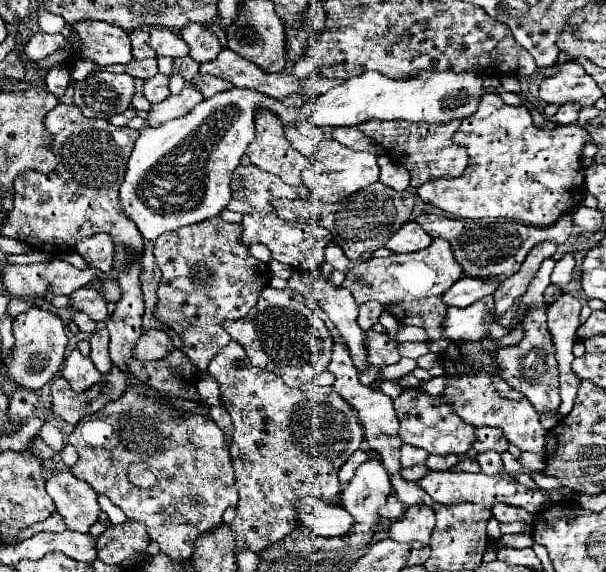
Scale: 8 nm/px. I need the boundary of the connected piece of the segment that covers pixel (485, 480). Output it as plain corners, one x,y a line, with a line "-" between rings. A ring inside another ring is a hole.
427,472
427,476
423,476
417,482
435,502
439,504
459,504
459,502
475,502
475,504
483,504
487,508
491,508
497,502
509,504
509,506
521,506
527,508
529,512
541,512
543,508
547,508
551,504
551,498
543,492
535,492
527,486
521,486
513,476
509,476
507,472
501,474
493,474
487,476
483,472
477,474
469,474
469,472

